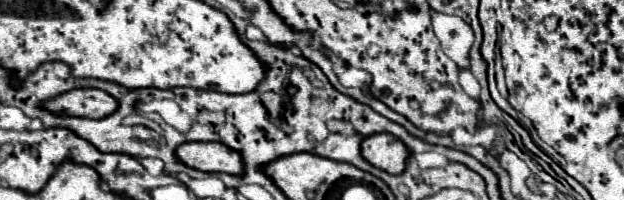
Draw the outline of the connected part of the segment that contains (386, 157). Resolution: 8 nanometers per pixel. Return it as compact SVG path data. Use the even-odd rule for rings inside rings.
M372 134L360 142L364 160L388 174L400 174L406 166L406 146L392 134Z

